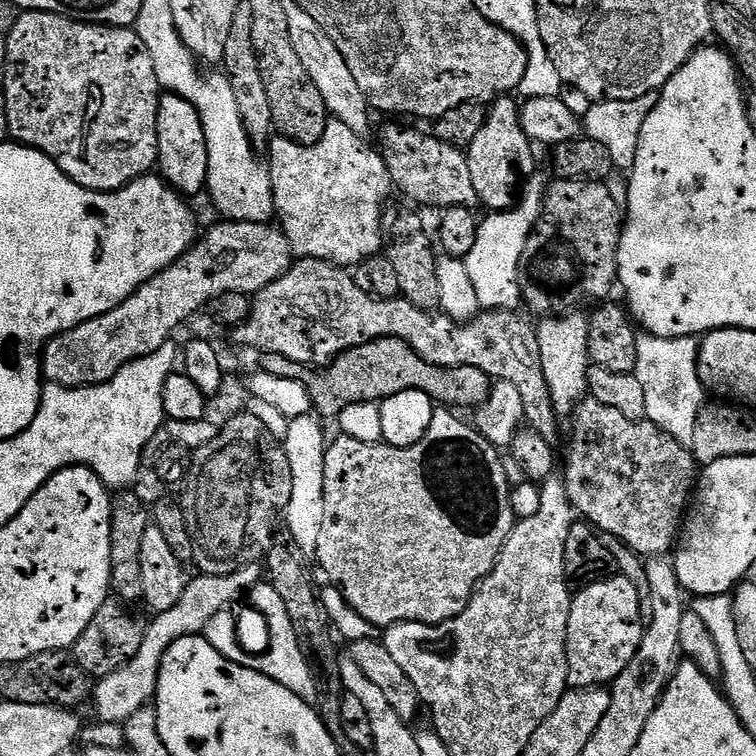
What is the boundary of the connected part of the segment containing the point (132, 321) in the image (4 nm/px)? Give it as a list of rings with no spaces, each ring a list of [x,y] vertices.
[[[224,220],[219,222],[208,233],[201,235],[187,248],[169,268],[162,270],[150,282],[146,282],[130,298],[126,298],[114,310],[98,318],[90,318],[70,331],[58,334],[44,346],[42,353],[42,376],[47,383],[66,386],[67,388],[89,388],[95,384],[105,384],[122,370],[131,360],[154,354],[158,346],[169,343],[171,334],[177,325],[195,312],[207,309],[213,300],[226,294],[246,294],[253,297],[256,293],[270,286],[288,267],[294,263],[294,253],[286,234],[275,223],[255,224]]]

